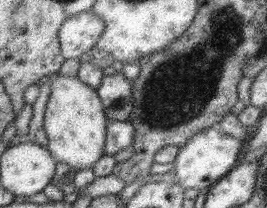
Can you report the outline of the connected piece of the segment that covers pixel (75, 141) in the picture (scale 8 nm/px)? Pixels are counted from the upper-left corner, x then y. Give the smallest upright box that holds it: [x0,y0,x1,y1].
[44,73,106,170]

